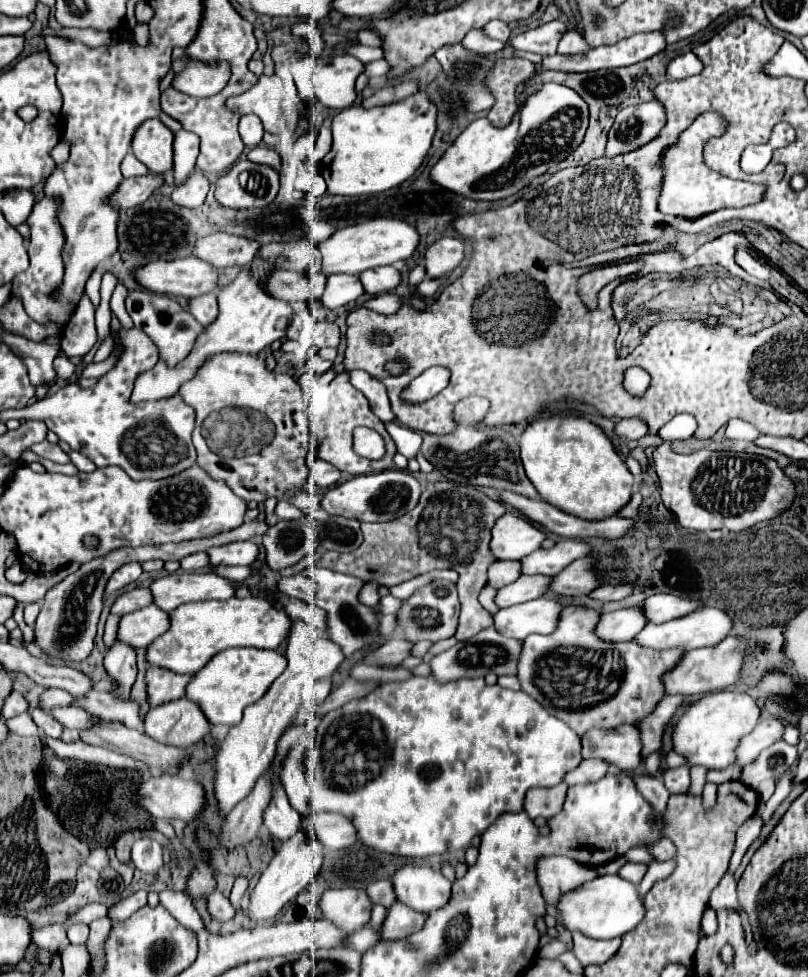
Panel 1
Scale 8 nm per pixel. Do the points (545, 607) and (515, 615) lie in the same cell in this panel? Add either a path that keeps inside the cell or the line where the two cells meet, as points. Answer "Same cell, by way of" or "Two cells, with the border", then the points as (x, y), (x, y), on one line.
Same cell, by way of (529, 620)

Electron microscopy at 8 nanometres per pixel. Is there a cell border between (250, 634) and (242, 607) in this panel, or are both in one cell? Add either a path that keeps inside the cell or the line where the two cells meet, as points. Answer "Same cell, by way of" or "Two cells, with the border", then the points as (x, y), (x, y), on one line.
Same cell, by way of (251, 621)

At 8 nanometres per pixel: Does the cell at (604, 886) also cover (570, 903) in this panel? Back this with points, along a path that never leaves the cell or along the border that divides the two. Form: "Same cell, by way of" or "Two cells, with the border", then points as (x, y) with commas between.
Same cell, by way of (588, 899)

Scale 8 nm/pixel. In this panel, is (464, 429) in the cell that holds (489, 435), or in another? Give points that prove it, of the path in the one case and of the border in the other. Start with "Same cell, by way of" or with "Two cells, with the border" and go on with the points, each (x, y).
Same cell, by way of (465, 431)

